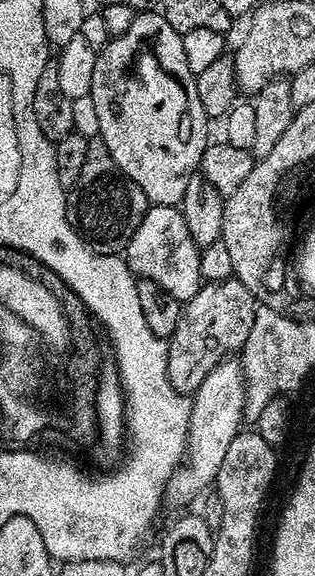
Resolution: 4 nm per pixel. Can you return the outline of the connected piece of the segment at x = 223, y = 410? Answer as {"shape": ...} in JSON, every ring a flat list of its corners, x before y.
{"shape":[[226,358,219,361,215,370,203,378,203,386,192,393,191,403,193,409,189,415,189,442,185,445,183,462,178,463,173,469,165,486,164,495,173,504,185,504,188,500,193,500,208,484,212,485,219,474,219,466,223,466,223,457,227,455,227,446,237,437,237,433,242,431,243,413,245,411,245,379,241,373,241,362,237,358]]}

